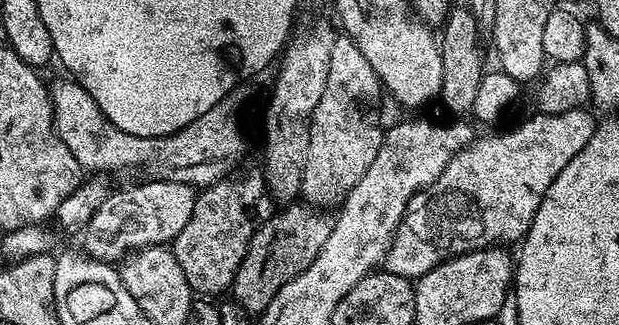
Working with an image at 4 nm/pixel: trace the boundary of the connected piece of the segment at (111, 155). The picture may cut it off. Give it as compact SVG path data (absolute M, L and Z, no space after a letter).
M74 78L66 79L50 81L49 84L51 105L55 115L55 132L61 138L61 142L69 146L73 158L77 158L79 167L88 173L107 174L103 172L115 172L118 168L135 168L138 164L151 164L147 168L148 177L185 183L196 190L202 190L208 184L228 179L236 171L234 168L238 166L239 159L243 156L243 132L239 129L238 118L235 117L239 112L239 104L235 101L234 95L227 96L217 106L201 114L192 124L179 132L174 132L171 136L138 136L125 134L125 130L113 126L113 122L105 118L97 102L93 102L89 90L82 88L79 81Z

